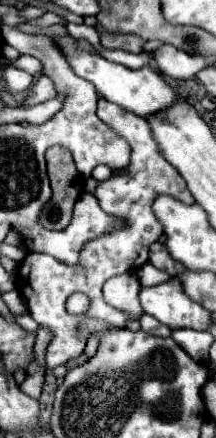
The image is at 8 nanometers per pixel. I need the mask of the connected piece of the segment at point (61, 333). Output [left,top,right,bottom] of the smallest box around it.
[18,99,194,369]

